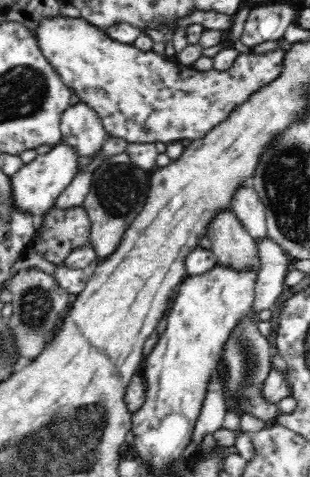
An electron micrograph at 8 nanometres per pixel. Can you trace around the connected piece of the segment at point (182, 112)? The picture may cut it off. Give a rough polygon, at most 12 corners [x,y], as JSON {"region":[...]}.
{"region":[[48,18],[42,53],[129,143],[203,139],[277,79],[282,48],[196,71]]}

